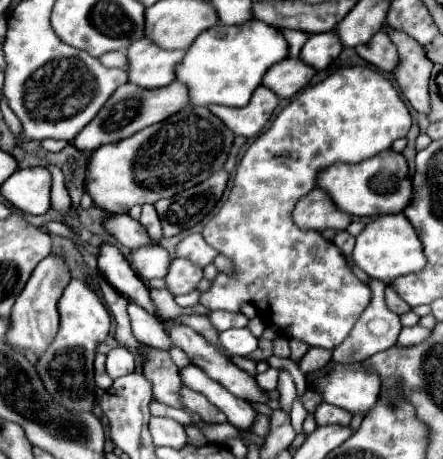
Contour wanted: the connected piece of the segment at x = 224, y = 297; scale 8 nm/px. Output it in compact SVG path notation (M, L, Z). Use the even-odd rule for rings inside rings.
M358 65L358 67L342 67L342 69L338 69L336 73L332 73L330 77L326 77L324 81L320 81L318 85L308 87L308 89L304 89L302 93L298 93L298 95L294 97L294 101L292 101L290 105L286 105L286 107L278 113L278 117L272 121L270 129L268 129L266 133L260 133L260 135L256 137L256 141L250 145L250 149L246 151L246 155L242 157L242 161L240 161L240 165L238 165L238 169L236 169L236 177L234 177L234 187L232 187L230 199L222 205L222 209L218 211L218 215L212 217L212 219L204 225L204 231L202 231L204 239L208 241L208 245L216 247L222 255L226 255L226 257L230 257L230 259L234 261L236 275L234 275L234 277L228 277L228 275L220 273L220 275L212 281L212 287L210 287L206 293L202 293L200 303L202 303L204 307L208 307L210 311L218 311L218 309L224 309L224 311L240 311L240 303L252 303L258 311L266 311L266 313L260 313L260 317L262 317L268 325L276 325L278 331L280 331L282 335L300 339L300 341L304 341L304 343L308 343L308 345L312 345L312 347L322 347L322 349L334 349L334 347L338 347L338 345L350 335L354 323L358 321L358 317L362 315L362 311L364 311L364 309L368 307L368 303L372 301L372 293L370 293L370 287L368 287L366 283L358 281L358 277L350 271L350 267L348 267L348 263L346 263L342 251L340 251L332 241L322 239L322 235L316 233L316 231L300 231L300 229L292 223L292 209L294 209L294 205L296 205L296 201L298 201L300 197L304 197L306 193L310 193L310 191L316 187L316 173L318 173L320 169L328 167L328 165L332 165L332 163L336 163L336 161L360 163L360 161L364 161L364 159L368 159L368 157L372 157L372 155L376 155L376 153L388 149L388 147L392 145L392 141L396 141L396 139L400 139L400 137L406 137L408 129L410 129L410 111L408 111L406 103L400 99L400 95L398 95L398 91L394 89L394 85L392 85L380 71L374 71L374 69L370 69L370 67L362 67L362 65Z

